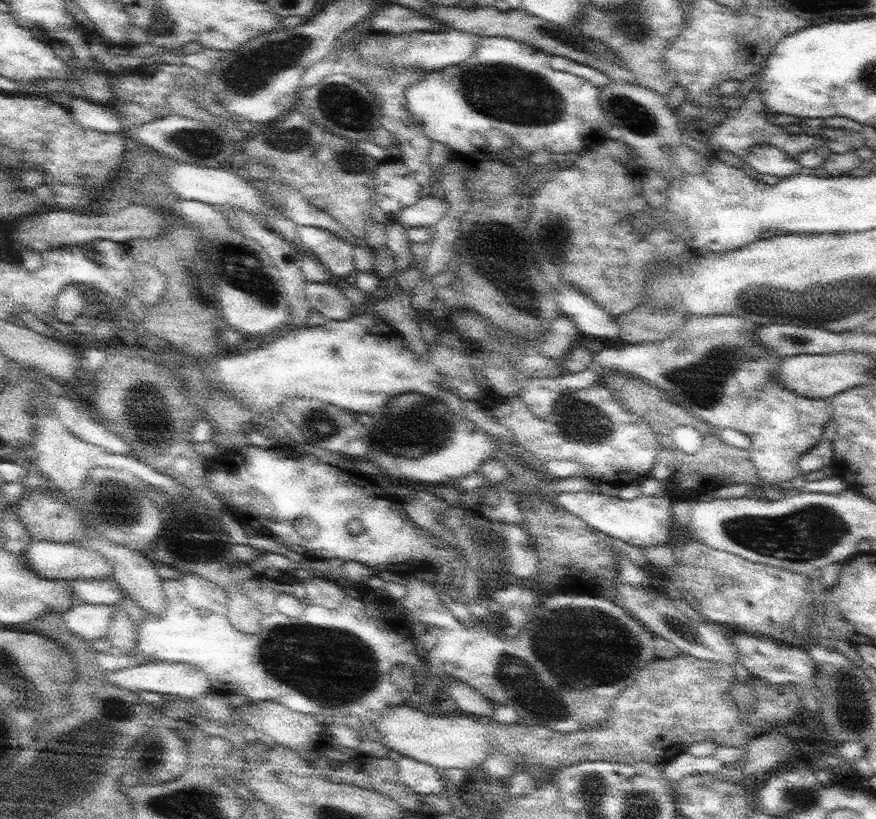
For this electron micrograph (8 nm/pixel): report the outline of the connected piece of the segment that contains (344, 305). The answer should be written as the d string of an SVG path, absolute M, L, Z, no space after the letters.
M307 282L306 294L310 307L314 311L321 313L326 320L349 320L355 314L355 310L352 308L352 303L350 300L346 298L344 292L341 292L336 287L327 288L324 284Z

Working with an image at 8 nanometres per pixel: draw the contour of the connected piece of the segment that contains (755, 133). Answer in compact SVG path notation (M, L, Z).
M758 87L755 89L756 90L753 88L750 91L749 95L745 98L744 104L733 112L733 116L726 118L714 127L713 133L707 140L707 144L712 148L711 157L717 159L718 150L728 150L728 152L733 152L736 156L744 160L745 156L755 144L768 143L771 144L771 146L782 148L786 154L797 159L808 149L830 144L830 141L822 139L819 135L808 136L804 132L796 134L788 133L784 132L780 126L771 124L768 118L766 118L766 114L762 112L762 109L767 107L764 102L762 102L762 94L758 92Z

